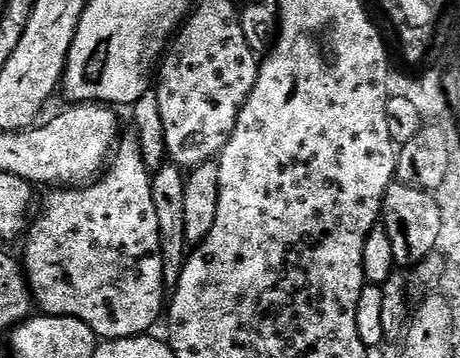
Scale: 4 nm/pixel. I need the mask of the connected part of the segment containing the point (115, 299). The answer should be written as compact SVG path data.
M137 137L117 143L108 169L97 180L77 188L54 188L42 202L38 219L31 221L26 251L20 257L33 305L43 315L84 320L102 340L137 338L145 335L164 314L164 285L160 227L152 204L151 171L144 164Z

